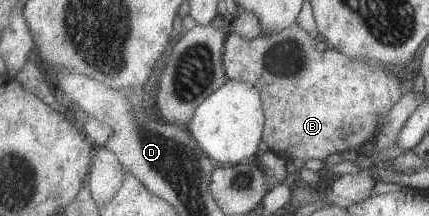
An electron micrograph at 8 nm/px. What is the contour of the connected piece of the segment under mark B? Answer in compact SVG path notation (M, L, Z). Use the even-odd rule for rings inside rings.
M294 23L276 34L264 34L260 38L246 40L238 32L229 33L224 49L224 66L230 81L252 82L262 94L266 124L263 141L268 149L287 160L326 160L330 154L360 150L372 140L379 124L393 112L394 104L402 98L402 71L392 70L378 60L358 60L336 48L324 52L316 50L318 39L308 35L301 25Z

